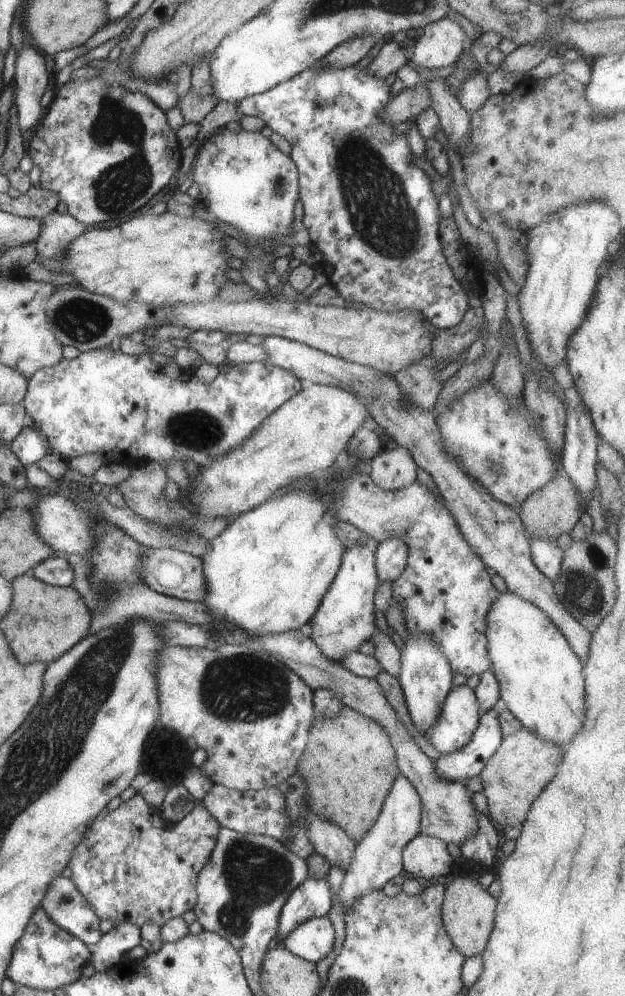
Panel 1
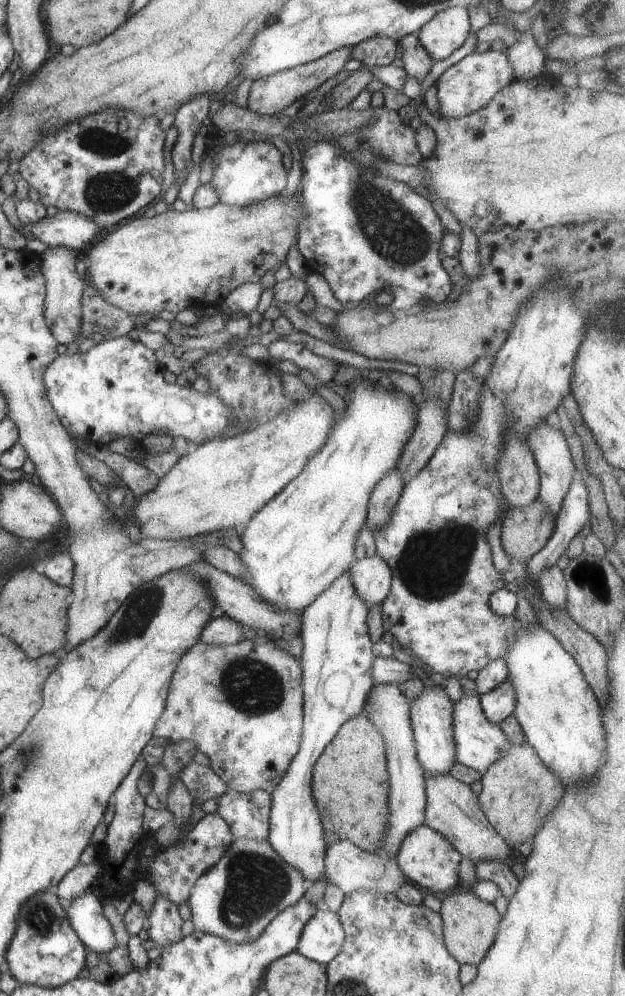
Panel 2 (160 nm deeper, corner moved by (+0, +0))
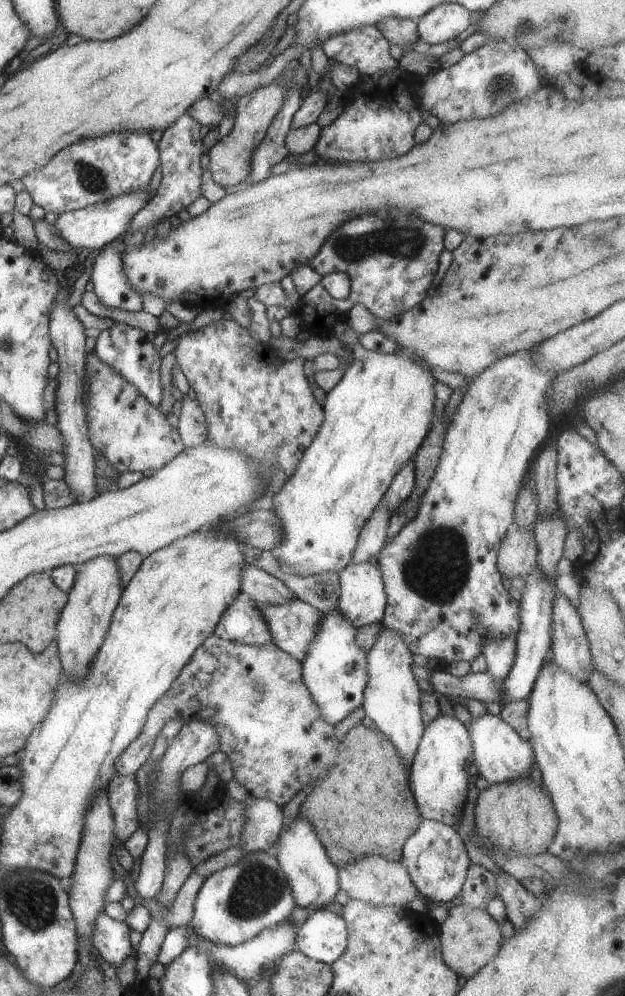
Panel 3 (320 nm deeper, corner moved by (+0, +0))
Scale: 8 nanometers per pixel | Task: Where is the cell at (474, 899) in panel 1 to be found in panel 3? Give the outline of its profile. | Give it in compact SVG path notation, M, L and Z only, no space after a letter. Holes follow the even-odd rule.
M456 904L448 910L448 916L439 926L442 959L456 975L470 979L482 966L488 965L500 951L503 939L498 920L494 920L486 910L472 908L470 904Z

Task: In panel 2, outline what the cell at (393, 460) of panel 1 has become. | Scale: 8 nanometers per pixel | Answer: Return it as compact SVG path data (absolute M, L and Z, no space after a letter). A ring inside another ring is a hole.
M396 468L375 486L365 520L366 528L373 534L382 531L389 524L390 515L402 494L404 484L406 482Z

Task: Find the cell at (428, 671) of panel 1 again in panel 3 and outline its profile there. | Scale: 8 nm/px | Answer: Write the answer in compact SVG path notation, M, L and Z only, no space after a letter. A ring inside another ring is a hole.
M442 712L434 718L432 724L424 728L414 762L410 766L409 786L425 819L442 822L447 826L456 826L463 814L468 792L474 787L468 776L472 767L472 740L470 732L458 718L444 715Z

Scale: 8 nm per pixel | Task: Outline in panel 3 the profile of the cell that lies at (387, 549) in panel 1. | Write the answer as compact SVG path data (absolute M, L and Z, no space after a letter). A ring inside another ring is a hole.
M352 562L339 574L340 597L338 612L354 624L354 628L363 628L370 624L379 624L385 614L387 595L381 571L371 562Z

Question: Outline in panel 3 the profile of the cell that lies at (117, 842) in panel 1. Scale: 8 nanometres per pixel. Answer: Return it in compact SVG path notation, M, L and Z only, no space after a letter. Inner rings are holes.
M116 776L110 780L106 796L112 808L116 838L121 842L128 840L139 827L137 815L138 784L134 776Z

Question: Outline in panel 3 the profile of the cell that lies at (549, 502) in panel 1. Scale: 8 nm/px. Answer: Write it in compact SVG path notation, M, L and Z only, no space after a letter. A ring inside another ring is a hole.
M516 524L513 525L511 530L508 530L508 534L500 540L500 546L498 546L497 555L497 568L498 571L507 579L514 578L514 576L520 576L525 578L538 560L538 547L535 541L535 534L532 531L522 531Z

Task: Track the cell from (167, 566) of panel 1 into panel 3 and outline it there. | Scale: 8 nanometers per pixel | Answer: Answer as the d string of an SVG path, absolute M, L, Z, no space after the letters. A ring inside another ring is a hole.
M294 598L284 604L262 604L258 602L275 646L302 661L310 642L318 634L320 611Z

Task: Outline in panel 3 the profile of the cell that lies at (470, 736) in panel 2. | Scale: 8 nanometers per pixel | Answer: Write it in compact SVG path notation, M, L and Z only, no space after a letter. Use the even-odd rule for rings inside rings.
M488 712L480 718L474 718L472 715L468 732L472 740L472 768L490 785L536 776L535 752L532 743L518 734L512 726L503 722L499 716L492 716Z

